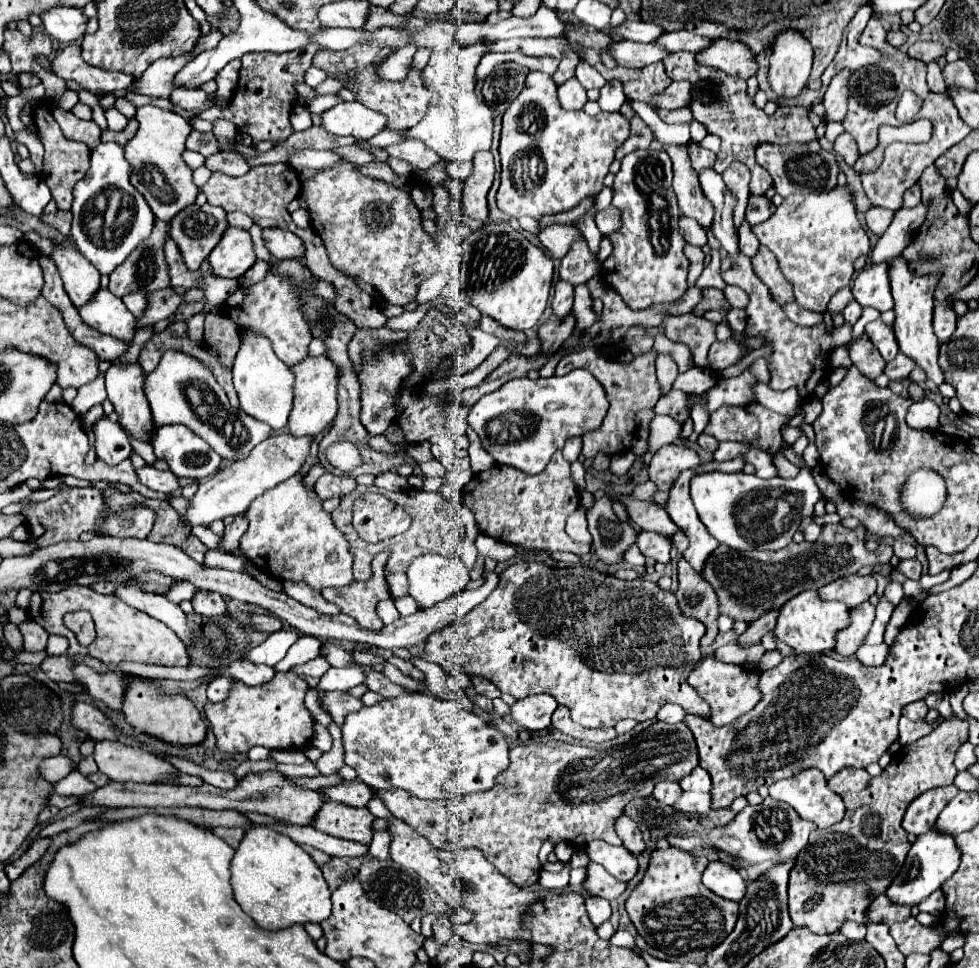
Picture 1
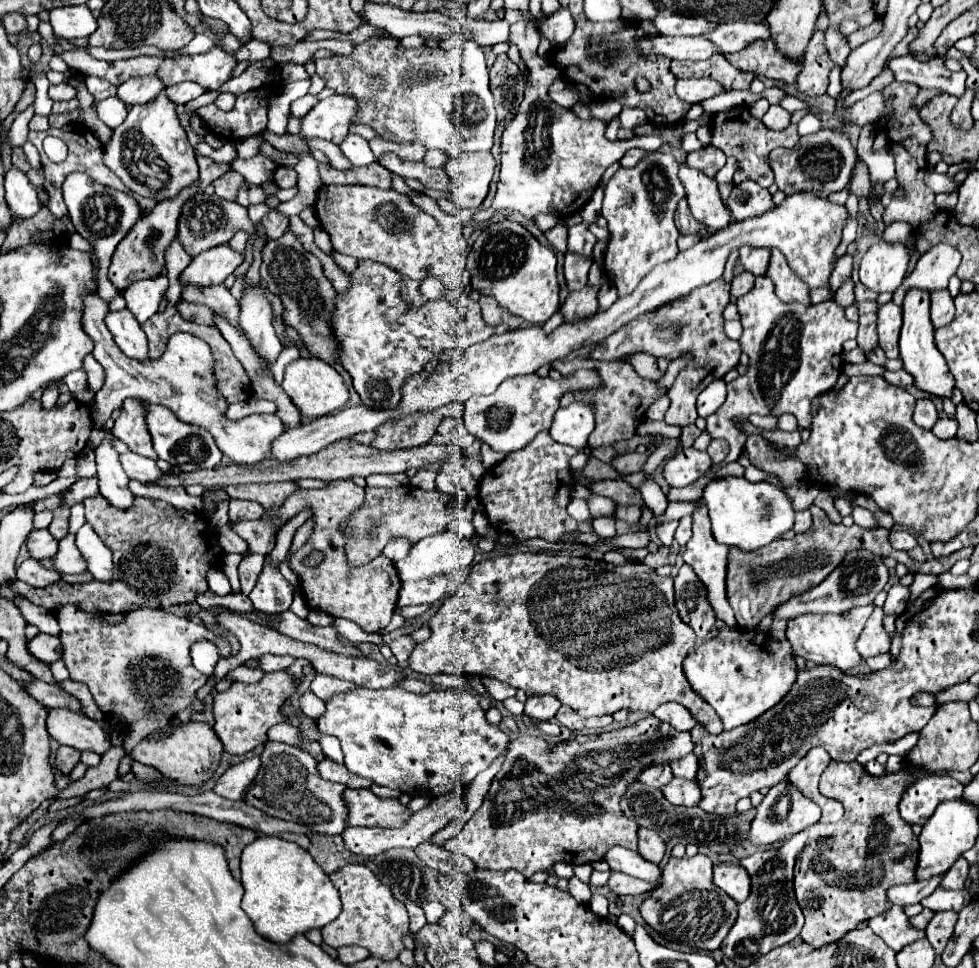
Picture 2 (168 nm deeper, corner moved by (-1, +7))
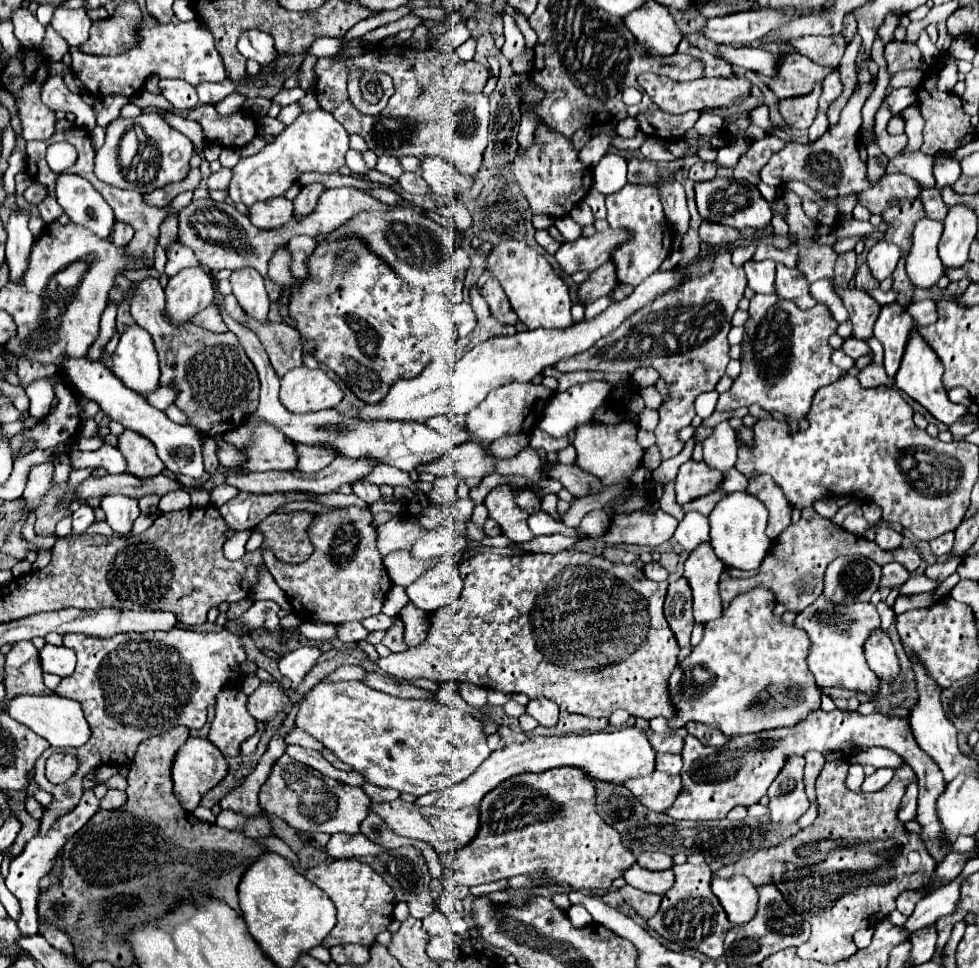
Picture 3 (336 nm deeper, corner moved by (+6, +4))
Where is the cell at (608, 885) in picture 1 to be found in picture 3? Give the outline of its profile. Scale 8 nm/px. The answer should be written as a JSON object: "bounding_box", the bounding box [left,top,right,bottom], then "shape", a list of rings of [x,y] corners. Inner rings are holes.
{"bounding_box":[617,885,661,919],"shape":[[[625,885],[625,887],[617,889],[617,891],[625,899],[625,903],[629,903],[643,919],[651,919],[651,915],[655,915],[655,911],[659,909],[661,895],[645,893],[645,891],[639,891],[639,889],[631,887],[631,885]]]}

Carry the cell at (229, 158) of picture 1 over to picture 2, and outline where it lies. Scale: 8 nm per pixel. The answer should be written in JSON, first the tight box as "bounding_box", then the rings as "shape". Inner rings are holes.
{"bounding_box":[198,156,230,192],"shape":[[[198,156],[198,166],[200,166],[200,178],[198,178],[198,188],[200,188],[200,192],[208,186],[208,184],[212,184],[218,176],[222,176],[222,174],[226,174],[230,168],[228,168],[228,164],[216,164],[216,162],[212,162],[210,158],[206,158],[206,156]]]}

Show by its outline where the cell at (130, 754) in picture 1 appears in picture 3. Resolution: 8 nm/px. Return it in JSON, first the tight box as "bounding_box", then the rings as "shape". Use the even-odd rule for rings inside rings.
{"bounding_box":[9,695,91,749],"shape":[[[19,695],[11,699],[9,715],[17,719],[19,723],[27,725],[31,731],[35,731],[39,737],[43,737],[51,747],[63,749],[63,747],[81,747],[89,741],[91,729],[83,717],[81,705],[73,699],[51,695],[51,697],[35,697],[35,695]]]}

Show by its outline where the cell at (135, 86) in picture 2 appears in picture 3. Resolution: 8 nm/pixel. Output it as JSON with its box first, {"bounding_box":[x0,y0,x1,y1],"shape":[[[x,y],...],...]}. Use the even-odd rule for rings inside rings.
{"bounding_box":[93,95,129,127],"shape":[[[105,95],[99,97],[93,105],[93,111],[97,115],[97,125],[99,127],[107,127],[121,111],[121,107],[129,103],[129,99],[125,95]]]}

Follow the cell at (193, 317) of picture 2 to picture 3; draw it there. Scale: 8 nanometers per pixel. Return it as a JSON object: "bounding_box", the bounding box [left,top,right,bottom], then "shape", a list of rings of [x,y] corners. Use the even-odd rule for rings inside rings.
{"bounding_box":[191,305,229,333],"shape":[[[211,305],[211,307],[203,309],[203,311],[199,311],[197,315],[193,315],[191,323],[199,325],[199,327],[203,327],[207,331],[213,331],[213,333],[227,333],[229,331],[227,325],[223,323],[223,319],[221,319],[221,315],[219,315],[219,311],[217,311],[215,305]]]}

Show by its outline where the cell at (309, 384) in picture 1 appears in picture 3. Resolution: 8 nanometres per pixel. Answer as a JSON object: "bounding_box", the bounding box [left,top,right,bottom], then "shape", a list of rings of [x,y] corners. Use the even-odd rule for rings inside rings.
{"bounding_box":[281,367,343,413],"shape":[[[295,367],[281,377],[281,403],[293,413],[333,409],[341,399],[343,391],[321,369]]]}

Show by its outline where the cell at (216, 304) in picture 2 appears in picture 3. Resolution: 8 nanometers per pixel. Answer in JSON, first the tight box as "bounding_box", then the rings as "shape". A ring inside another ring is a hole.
{"bounding_box":[217,295,303,377],"shape":[[[233,295],[223,297],[223,301],[217,303],[217,309],[219,311],[225,309],[227,315],[235,317],[235,321],[239,321],[243,327],[249,327],[259,337],[279,377],[283,377],[289,369],[301,365],[301,347],[303,345],[301,345],[301,335],[297,329],[283,325],[283,323],[271,323],[271,321],[255,323],[255,319],[247,319],[247,315],[239,311]]]}

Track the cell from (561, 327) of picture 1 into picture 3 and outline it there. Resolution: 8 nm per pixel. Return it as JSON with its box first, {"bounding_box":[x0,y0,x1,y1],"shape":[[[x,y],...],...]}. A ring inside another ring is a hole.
{"bounding_box":[577,261,617,305],"shape":[[[607,261],[607,263],[601,265],[599,269],[595,269],[595,271],[589,275],[589,279],[579,287],[577,299],[579,299],[581,305],[589,305],[589,303],[593,303],[593,301],[599,299],[599,297],[609,295],[615,285],[617,285],[615,267],[611,267],[611,263]]]}

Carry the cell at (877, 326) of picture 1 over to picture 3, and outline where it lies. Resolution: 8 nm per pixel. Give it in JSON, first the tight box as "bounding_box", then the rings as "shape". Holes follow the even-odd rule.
{"bounding_box":[873,303,913,377],"shape":[[[889,303],[881,307],[881,313],[873,329],[873,337],[879,339],[879,343],[885,349],[885,371],[891,377],[895,377],[899,369],[903,347],[907,343],[907,335],[911,333],[911,329],[913,329],[913,319],[903,305]]]}

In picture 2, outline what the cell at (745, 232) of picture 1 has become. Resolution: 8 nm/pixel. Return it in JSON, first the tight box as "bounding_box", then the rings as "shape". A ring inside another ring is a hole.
{"bounding_box":[740,246,770,276],"shape":[[[744,246],[740,250],[740,262],[746,272],[752,272],[754,276],[764,276],[766,268],[770,264],[770,250],[766,248],[748,248]]]}

